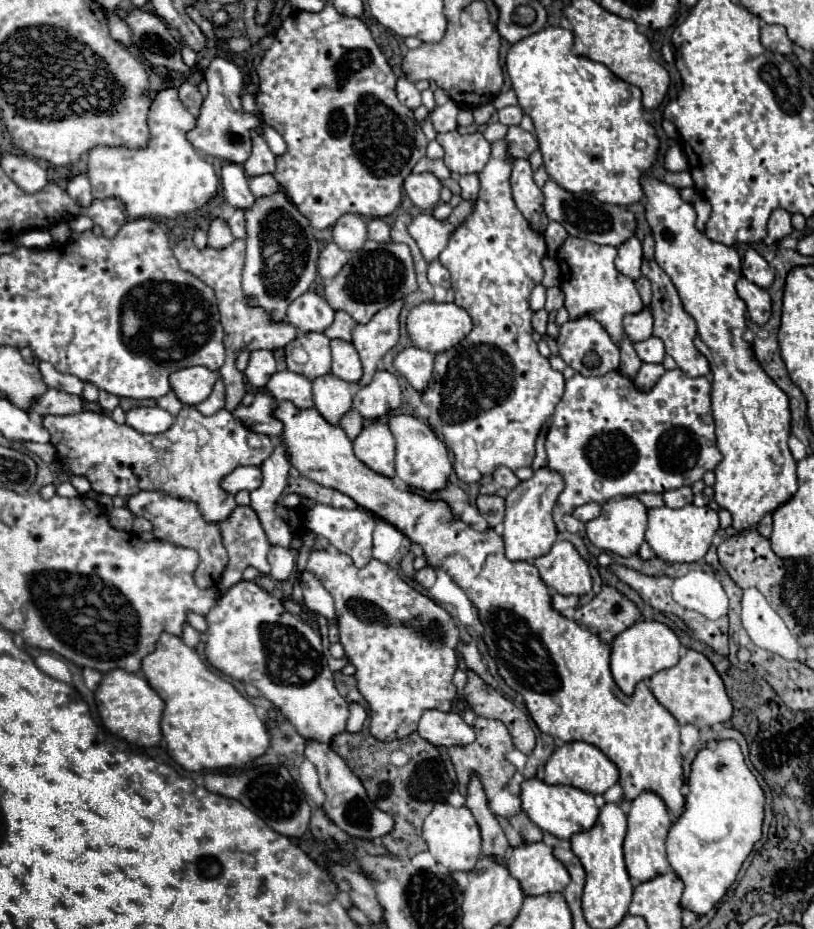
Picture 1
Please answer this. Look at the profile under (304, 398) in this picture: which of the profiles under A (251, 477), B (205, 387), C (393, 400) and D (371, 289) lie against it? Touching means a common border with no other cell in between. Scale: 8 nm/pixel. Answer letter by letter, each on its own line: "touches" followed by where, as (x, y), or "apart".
A: apart
B: apart
C: apart
D: apart

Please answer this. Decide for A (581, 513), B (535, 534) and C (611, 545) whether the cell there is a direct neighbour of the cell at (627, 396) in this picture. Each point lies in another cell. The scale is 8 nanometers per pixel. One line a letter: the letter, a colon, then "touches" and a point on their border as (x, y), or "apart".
A: touches (585, 503)
B: touches (562, 487)
C: touches (618, 497)

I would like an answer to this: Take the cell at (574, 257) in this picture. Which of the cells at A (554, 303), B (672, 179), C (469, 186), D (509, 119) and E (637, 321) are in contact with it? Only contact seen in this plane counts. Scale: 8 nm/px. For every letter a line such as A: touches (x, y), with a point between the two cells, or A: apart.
A: touches (562, 294)
B: apart
C: apart
D: apart
E: touches (630, 313)

